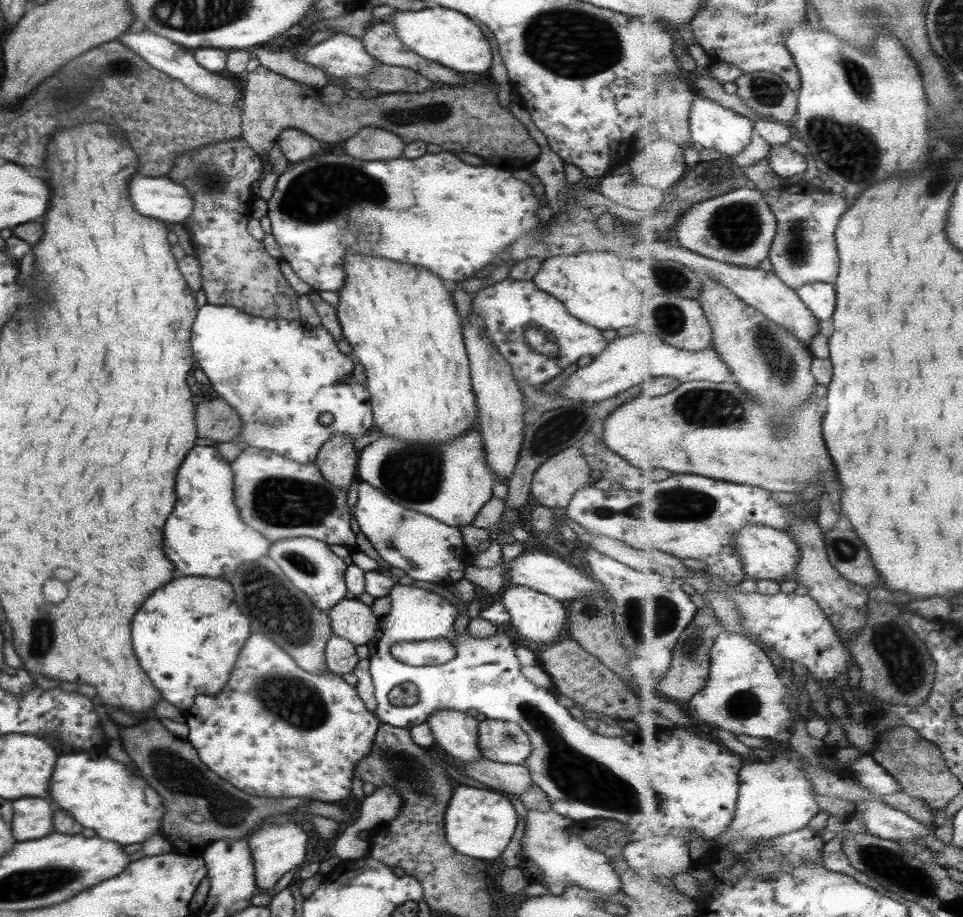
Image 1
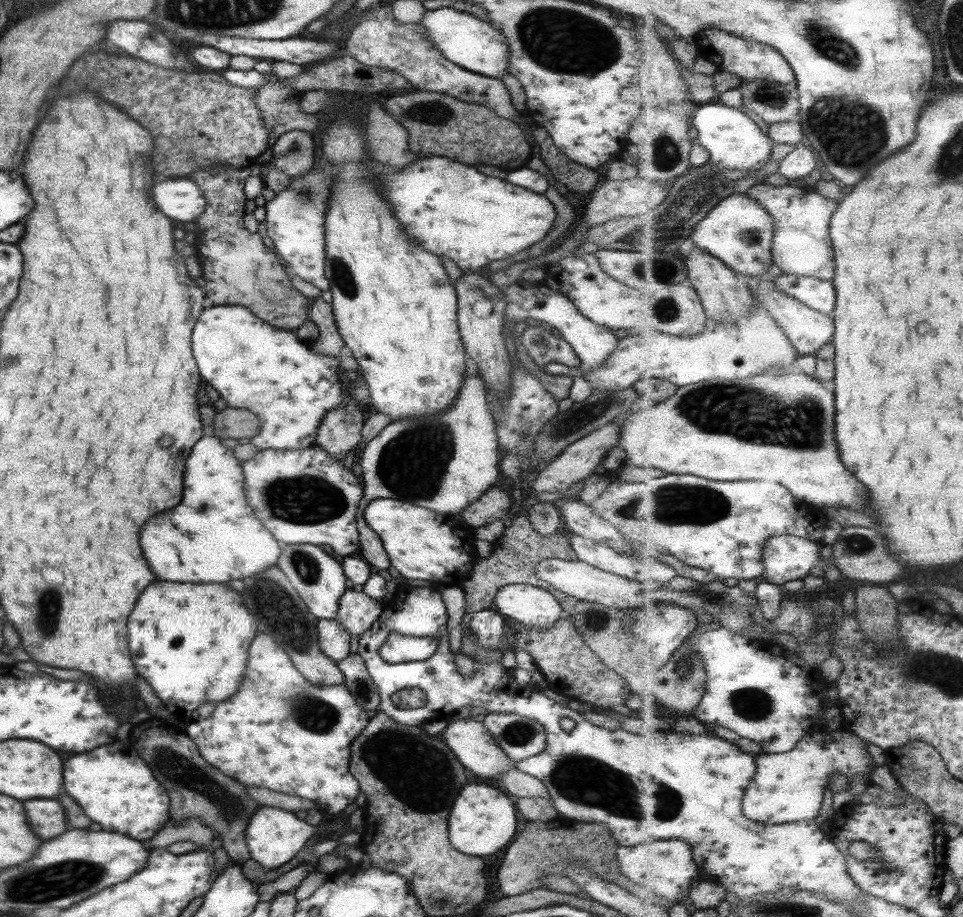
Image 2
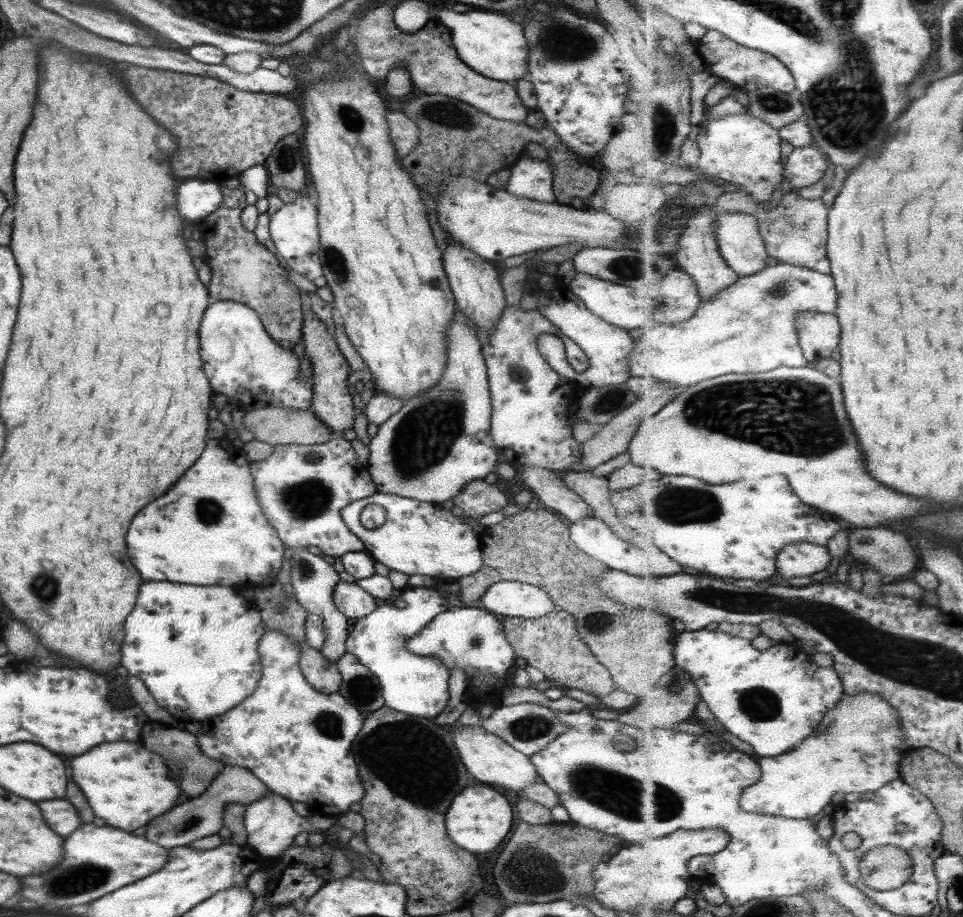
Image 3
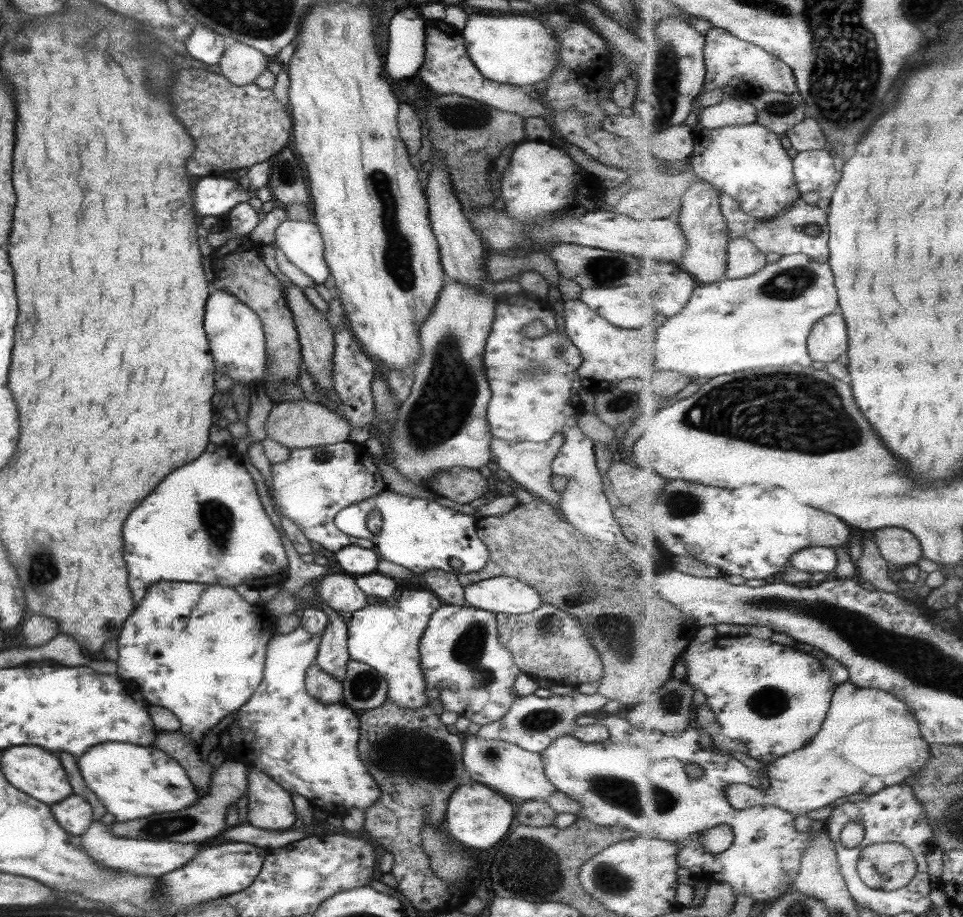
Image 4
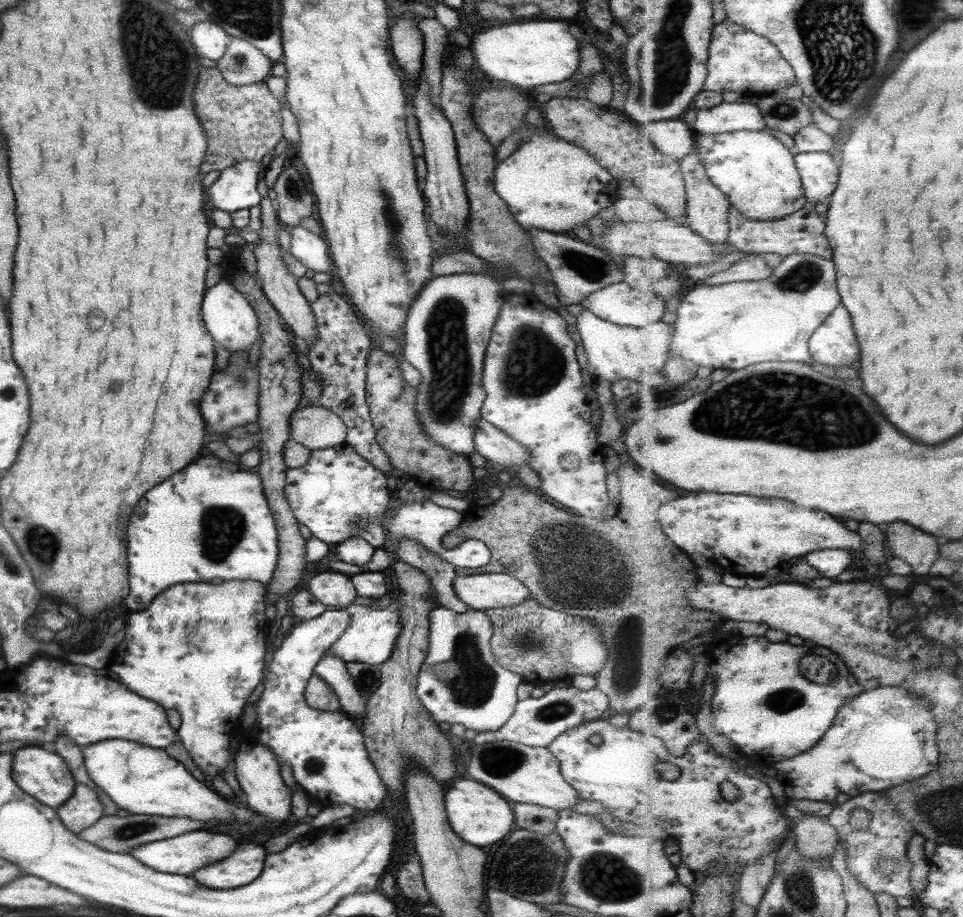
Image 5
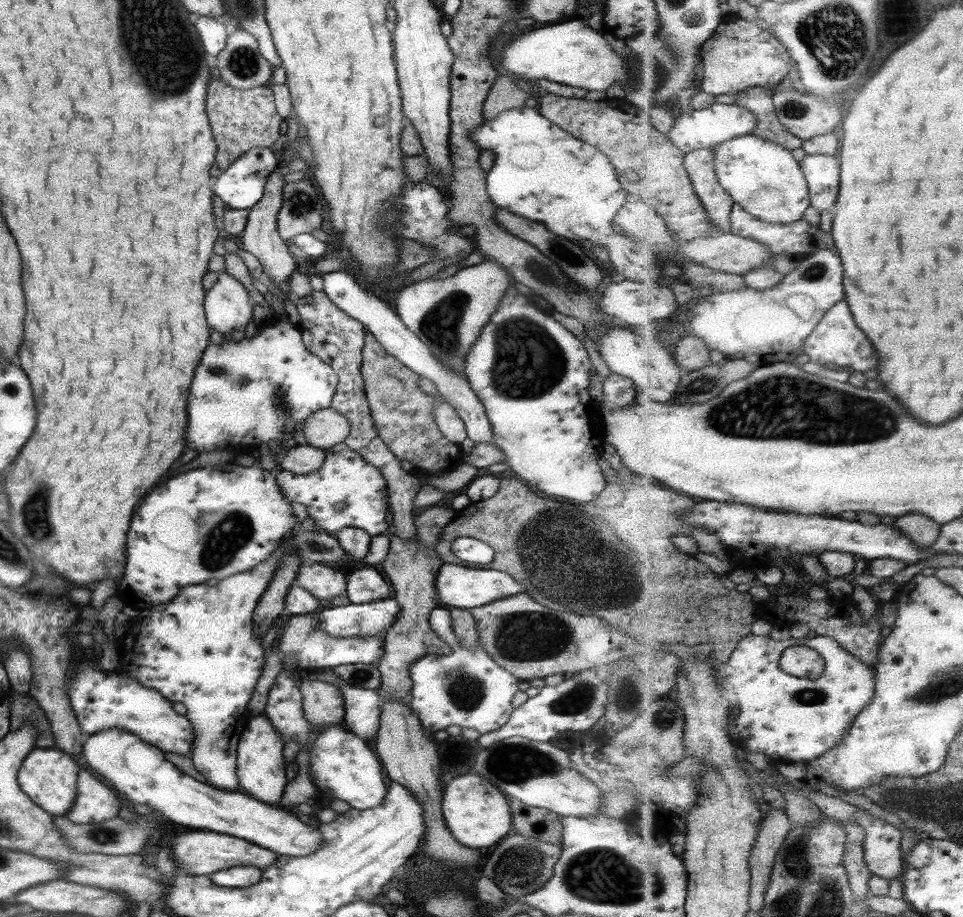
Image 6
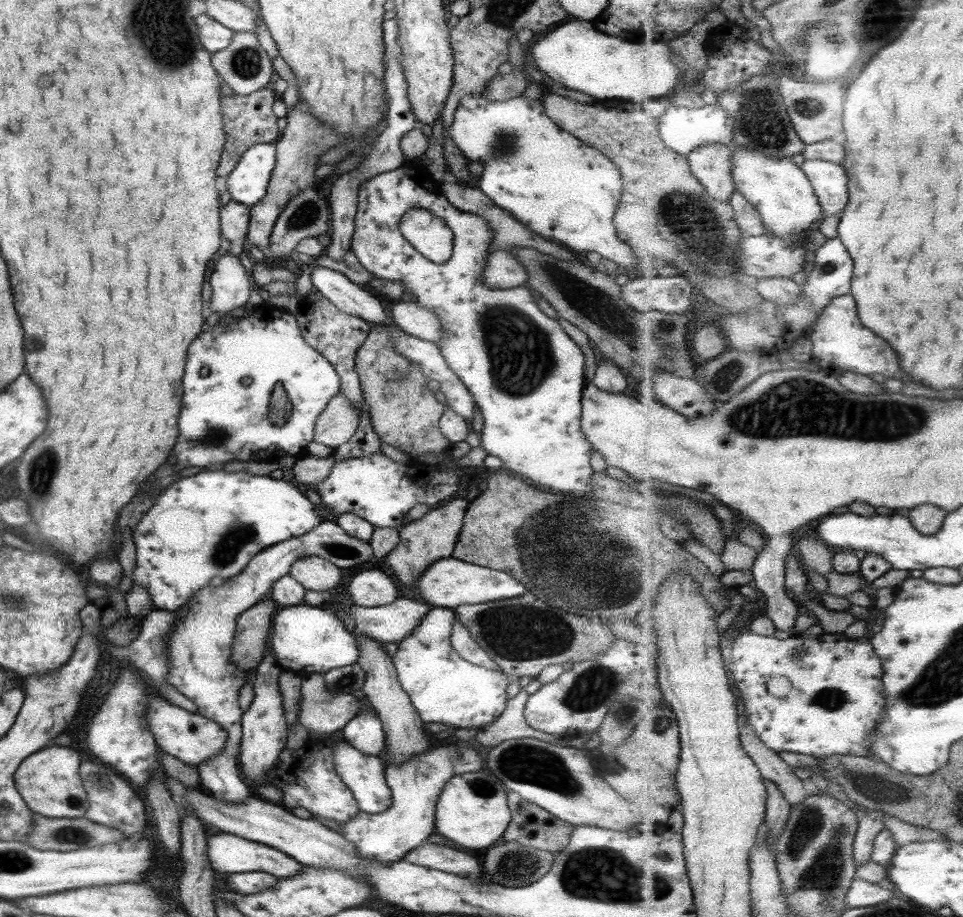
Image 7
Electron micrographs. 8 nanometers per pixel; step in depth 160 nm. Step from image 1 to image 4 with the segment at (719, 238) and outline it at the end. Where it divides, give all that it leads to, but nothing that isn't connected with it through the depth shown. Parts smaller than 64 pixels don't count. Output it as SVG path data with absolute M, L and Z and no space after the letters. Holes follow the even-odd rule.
M730 238L727 279L753 276L767 265L767 253L761 252L748 238Z

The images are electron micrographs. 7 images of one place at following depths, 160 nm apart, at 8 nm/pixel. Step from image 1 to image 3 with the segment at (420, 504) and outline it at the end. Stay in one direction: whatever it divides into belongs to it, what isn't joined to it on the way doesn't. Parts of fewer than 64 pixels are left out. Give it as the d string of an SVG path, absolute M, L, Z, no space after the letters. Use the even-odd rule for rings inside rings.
M457 314L450 318L446 329L444 330L444 347L445 347L445 362L442 364L440 377L425 390L419 394L413 395L404 401L403 406L398 412L389 416L383 424L378 427L377 434L371 438L368 450L367 472L371 476L371 480L376 484L376 491L382 493L393 493L402 497L414 498L421 502L428 502L433 505L438 505L440 502L445 502L451 497L454 497L459 490L463 490L463 486L471 480L482 480L489 473L493 473L493 469L498 464L497 448L493 445L490 436L490 396L488 391L488 382L486 377L486 366L482 357L481 340L476 333L476 328L461 314Z

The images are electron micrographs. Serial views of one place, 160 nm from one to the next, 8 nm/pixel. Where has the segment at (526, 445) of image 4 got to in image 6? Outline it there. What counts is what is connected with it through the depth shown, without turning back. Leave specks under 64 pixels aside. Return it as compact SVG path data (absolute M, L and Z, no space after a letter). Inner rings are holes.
M340 270L322 274L321 277L324 295L341 309L341 312L360 322L366 332L375 337L375 340L389 356L397 359L411 372L430 380L435 385L436 392L442 396L442 400L453 408L453 411L457 413L457 416L463 422L466 438L475 444L479 444L479 442L481 444L493 444L493 432L484 414L483 405L477 400L464 375L447 368L437 357L434 357L434 354L425 346L425 343L421 342L401 322L395 311L391 310L379 297L369 293L369 291L367 292L367 289L355 277Z

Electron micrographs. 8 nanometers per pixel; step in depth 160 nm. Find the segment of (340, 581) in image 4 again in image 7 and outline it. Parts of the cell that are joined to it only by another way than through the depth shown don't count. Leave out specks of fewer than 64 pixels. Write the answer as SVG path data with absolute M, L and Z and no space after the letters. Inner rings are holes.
M304 556L291 563L288 575L292 576L305 590L338 588L341 578L339 569L329 561L316 556Z

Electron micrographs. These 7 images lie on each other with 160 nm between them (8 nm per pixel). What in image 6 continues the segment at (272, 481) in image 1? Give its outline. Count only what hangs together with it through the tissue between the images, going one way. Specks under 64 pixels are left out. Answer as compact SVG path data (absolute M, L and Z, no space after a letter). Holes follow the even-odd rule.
M340 443L324 451L323 464L317 471L297 475L281 469L281 472L274 474L274 478L289 502L299 502L307 507L306 512L318 529L334 534L343 527L357 527L371 538L385 535L391 528L391 524L385 520L385 514L390 510L387 485L377 469Z

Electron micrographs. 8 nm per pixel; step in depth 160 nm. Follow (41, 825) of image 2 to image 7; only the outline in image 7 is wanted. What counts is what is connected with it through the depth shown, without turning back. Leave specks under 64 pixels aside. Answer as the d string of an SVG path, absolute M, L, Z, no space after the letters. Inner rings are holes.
M83 762L79 768L79 776L83 780L82 785L88 798L88 809L84 817L91 822L122 832L125 838L139 837L145 830L147 820L143 802L137 797L131 784L122 779L117 772L113 774L107 766L93 762Z

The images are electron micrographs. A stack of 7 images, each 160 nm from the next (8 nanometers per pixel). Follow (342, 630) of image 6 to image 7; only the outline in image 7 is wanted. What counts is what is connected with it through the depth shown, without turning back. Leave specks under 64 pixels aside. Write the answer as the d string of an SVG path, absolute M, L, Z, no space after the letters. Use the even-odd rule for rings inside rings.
M398 598L385 606L372 606L369 608L353 604L350 608L337 609L337 616L342 620L344 627L351 633L366 634L369 638L379 641L398 643L402 638L409 636L419 626L420 620L431 608L418 598Z

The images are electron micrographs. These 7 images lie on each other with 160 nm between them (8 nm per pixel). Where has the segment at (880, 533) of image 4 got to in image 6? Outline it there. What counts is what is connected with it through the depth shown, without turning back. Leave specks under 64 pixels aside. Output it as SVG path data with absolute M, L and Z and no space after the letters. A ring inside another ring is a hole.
M921 513L903 515L896 518L895 523L910 539L913 539L921 552L927 552L931 546L935 546L942 529L936 520Z

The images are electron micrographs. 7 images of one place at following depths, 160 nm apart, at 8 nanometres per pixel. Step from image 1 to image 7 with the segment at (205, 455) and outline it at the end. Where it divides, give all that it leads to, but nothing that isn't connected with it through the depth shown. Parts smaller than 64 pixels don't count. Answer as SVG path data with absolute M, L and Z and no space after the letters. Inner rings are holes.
M199 472L199 474L191 476L191 478L181 478L181 480L173 482L173 486L169 486L169 488L163 490L163 494L157 498L155 506L153 506L153 508L145 514L145 518L141 518L141 522L135 526L135 532L131 534L136 552L135 568L133 569L131 578L133 579L133 583L147 589L147 592L151 595L155 609L169 612L178 610L178 608L182 608L198 590L207 586L213 576L219 576L225 580L232 578L240 573L242 568L247 564L247 561L254 554L270 548L279 542L284 542L284 540L288 538L293 538L313 530L321 521L318 517L316 507L317 506L313 505L307 499L304 493L291 483L284 482L281 479L276 481L269 476L254 476L247 472L235 472L230 474L225 472Z

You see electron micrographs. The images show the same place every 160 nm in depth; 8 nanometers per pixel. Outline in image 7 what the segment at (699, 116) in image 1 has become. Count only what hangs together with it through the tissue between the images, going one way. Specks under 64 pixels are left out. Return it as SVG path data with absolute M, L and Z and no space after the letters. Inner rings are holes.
M741 148L737 150L737 156L734 154L732 175L736 188L757 207L768 232L777 237L804 234L812 230L813 224L824 216L824 208L808 175L802 165L797 166L791 160L767 158L763 154L751 154L749 150Z

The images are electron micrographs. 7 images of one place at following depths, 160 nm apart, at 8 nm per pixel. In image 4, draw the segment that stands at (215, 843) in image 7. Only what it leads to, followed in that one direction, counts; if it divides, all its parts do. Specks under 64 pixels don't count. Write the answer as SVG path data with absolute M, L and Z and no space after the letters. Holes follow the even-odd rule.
M93 822L88 829L79 836L82 849L102 867L112 871L121 871L136 875L159 877L176 868L185 866L207 842L155 842L155 840L133 838L117 838L107 830L107 826Z

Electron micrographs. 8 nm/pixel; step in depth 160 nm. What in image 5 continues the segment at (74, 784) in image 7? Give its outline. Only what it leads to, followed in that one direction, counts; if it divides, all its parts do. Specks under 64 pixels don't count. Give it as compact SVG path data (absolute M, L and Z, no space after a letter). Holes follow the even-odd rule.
M23 748L23 750L15 752L13 762L15 762L15 768L13 768L11 774L13 774L15 782L19 784L19 788L25 794L33 796L41 804L57 809L73 794L73 784L75 782L73 782L71 774L69 774L67 764L57 754L45 752L41 748Z

